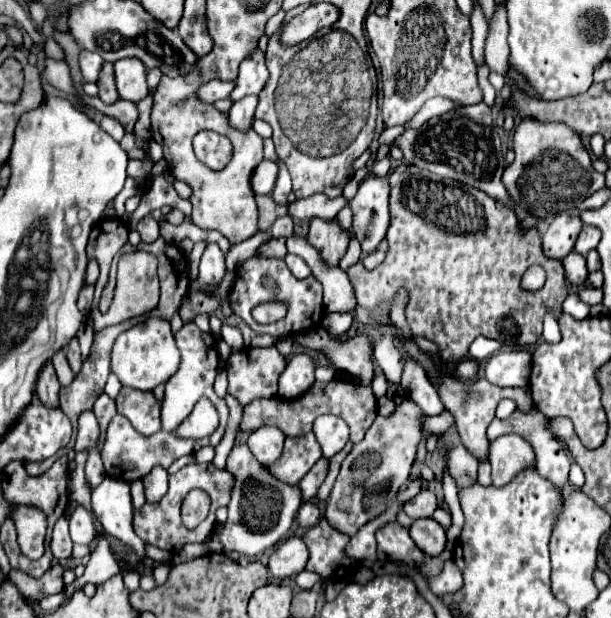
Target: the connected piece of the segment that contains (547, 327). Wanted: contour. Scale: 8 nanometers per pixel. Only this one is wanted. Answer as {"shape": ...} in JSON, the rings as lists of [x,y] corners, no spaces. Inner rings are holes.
{"shape":[[[548,312],[546,318],[544,318],[544,332],[542,332],[542,336],[544,336],[546,342],[558,342],[560,340],[560,328],[558,328],[556,316],[552,312]]]}

